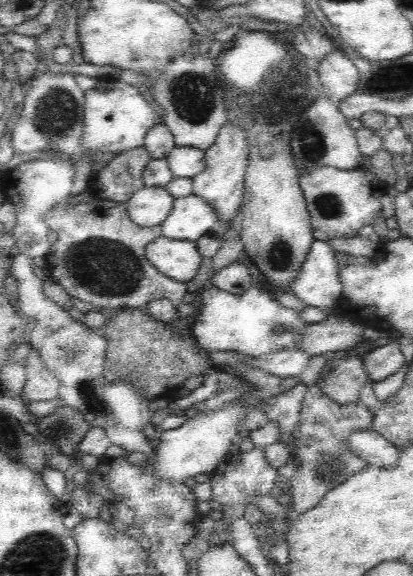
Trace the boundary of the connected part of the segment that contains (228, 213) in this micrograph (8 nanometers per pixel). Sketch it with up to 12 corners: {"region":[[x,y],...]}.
{"region":[[227,122],[192,193],[215,209],[222,242],[242,203],[247,131]]}

